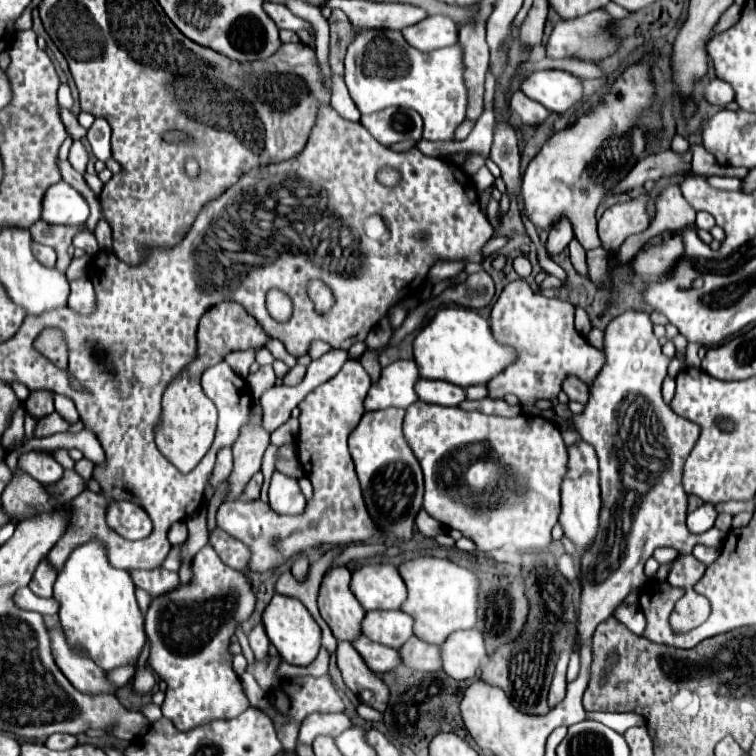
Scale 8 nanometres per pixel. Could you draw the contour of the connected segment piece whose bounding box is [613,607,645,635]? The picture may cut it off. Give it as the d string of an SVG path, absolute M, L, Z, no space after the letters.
M619 607L615 609L613 617L625 625L629 631L633 631L635 635L641 635L643 629L645 629L645 617L641 611L619 611Z

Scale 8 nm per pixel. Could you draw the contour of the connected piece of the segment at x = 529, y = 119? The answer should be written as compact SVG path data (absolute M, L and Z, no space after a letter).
M515 91L511 97L509 97L509 105L511 109L521 117L521 121L525 125L535 125L535 123L543 123L547 117L549 117L549 111L537 103L537 101L531 101L525 93L521 91Z

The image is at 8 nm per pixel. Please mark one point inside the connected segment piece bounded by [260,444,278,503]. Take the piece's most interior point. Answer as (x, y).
(269, 458)

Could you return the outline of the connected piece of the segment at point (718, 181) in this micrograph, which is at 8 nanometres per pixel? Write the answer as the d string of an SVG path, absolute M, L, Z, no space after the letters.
M707 177L707 183L715 189L733 189L733 191L741 189L741 179L735 177Z

